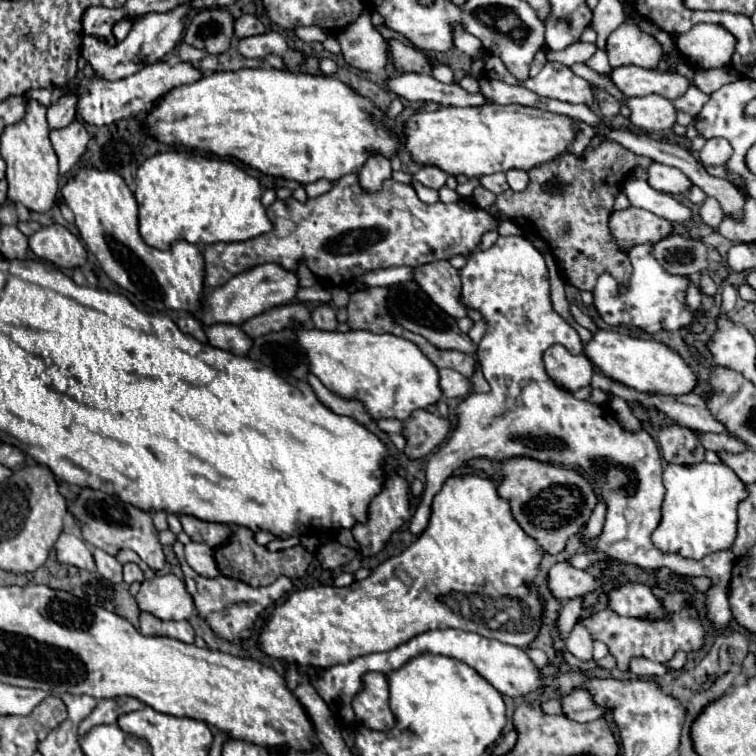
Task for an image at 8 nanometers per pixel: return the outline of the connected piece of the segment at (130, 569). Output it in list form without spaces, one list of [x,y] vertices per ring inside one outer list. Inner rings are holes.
[[[125,564],[123,566],[123,574],[125,574],[125,582],[131,584],[131,582],[143,582],[143,572],[139,570],[137,564]]]

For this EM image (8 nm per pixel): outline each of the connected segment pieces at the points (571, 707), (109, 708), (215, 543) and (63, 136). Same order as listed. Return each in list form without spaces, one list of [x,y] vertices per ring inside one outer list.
[[[575,690],[571,694],[565,694],[561,702],[563,702],[565,716],[577,722],[589,722],[609,712],[609,708],[601,708],[587,690]]]
[[[111,698],[111,700],[99,700],[97,708],[79,724],[79,736],[85,736],[93,726],[99,724],[113,724],[121,714],[133,712],[133,710],[141,710],[145,708],[143,702],[139,702],[137,698]]]
[[[181,516],[179,518],[183,524],[185,534],[201,544],[207,544],[211,548],[219,548],[221,544],[225,544],[225,540],[229,540],[231,536],[231,528],[225,524],[211,524],[211,522],[203,522],[197,520],[193,516]]]
[[[73,120],[69,126],[51,132],[51,144],[59,158],[61,174],[67,174],[77,164],[77,160],[85,152],[87,142],[89,142],[89,134],[87,134],[83,122],[79,122],[79,120]]]

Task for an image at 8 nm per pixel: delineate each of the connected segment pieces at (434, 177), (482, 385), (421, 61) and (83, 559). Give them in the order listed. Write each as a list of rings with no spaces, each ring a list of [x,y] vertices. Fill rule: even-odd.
[[[423,166],[419,172],[413,174],[415,180],[419,180],[423,186],[429,186],[429,188],[435,188],[439,190],[441,186],[445,186],[445,180],[447,180],[447,174],[435,166]]]
[[[478,364],[475,366],[475,374],[471,378],[472,389],[475,392],[488,392],[490,390],[490,385],[484,378],[481,368]]]
[[[389,40],[389,54],[393,58],[393,66],[397,72],[419,72],[419,74],[431,74],[433,62],[431,58],[409,44],[403,44],[399,40]]]
[[[63,532],[59,536],[59,540],[55,542],[55,552],[57,552],[57,558],[65,564],[85,568],[85,570],[95,570],[95,560],[91,550],[79,536],[71,532]]]

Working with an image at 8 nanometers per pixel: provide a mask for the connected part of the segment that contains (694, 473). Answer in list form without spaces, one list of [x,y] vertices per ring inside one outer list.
[[[707,462],[693,466],[669,464],[663,470],[663,484],[667,488],[667,494],[663,500],[661,522],[651,534],[657,550],[701,560],[707,554],[733,546],[737,536],[737,504],[747,496],[747,490],[731,468],[725,464]]]

